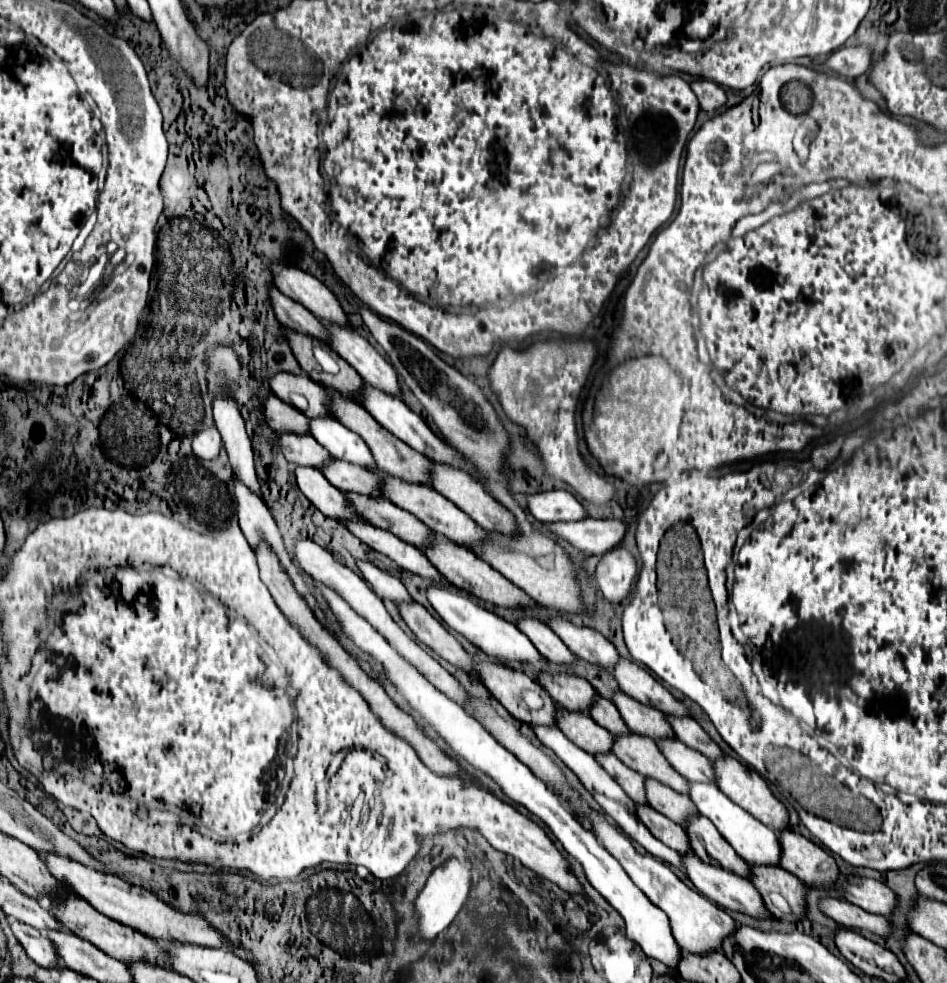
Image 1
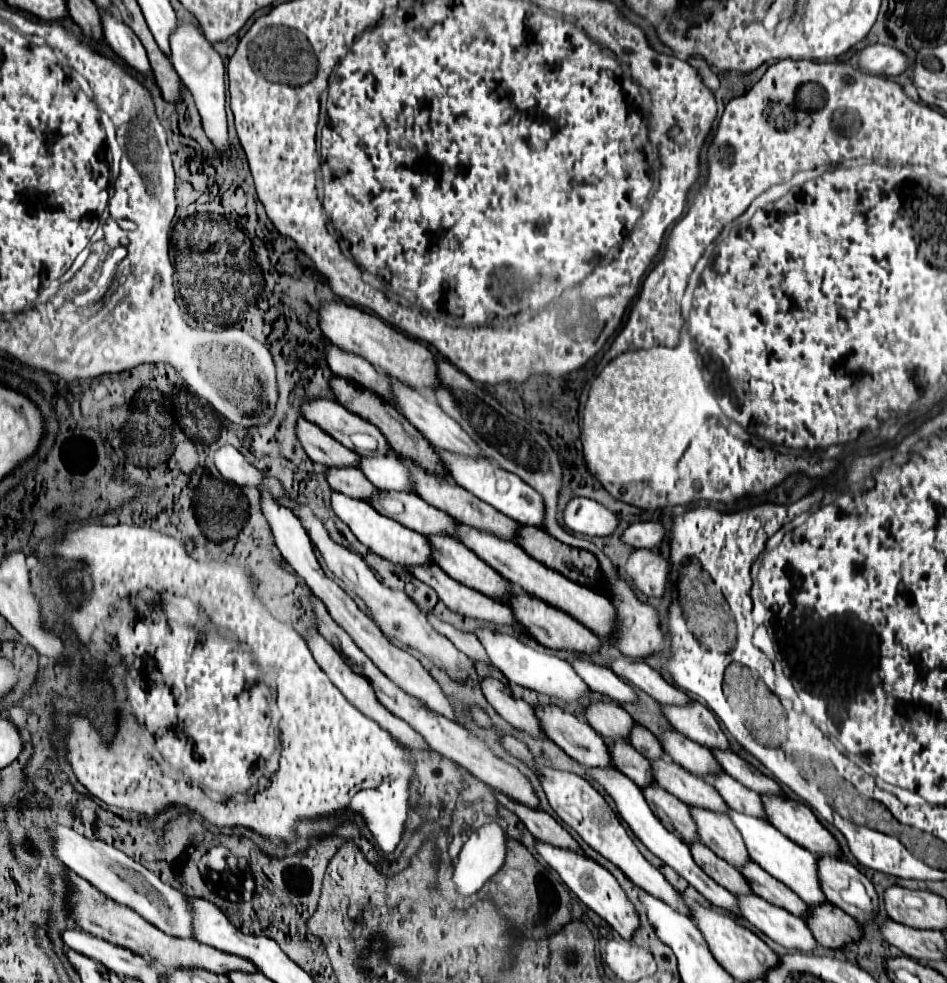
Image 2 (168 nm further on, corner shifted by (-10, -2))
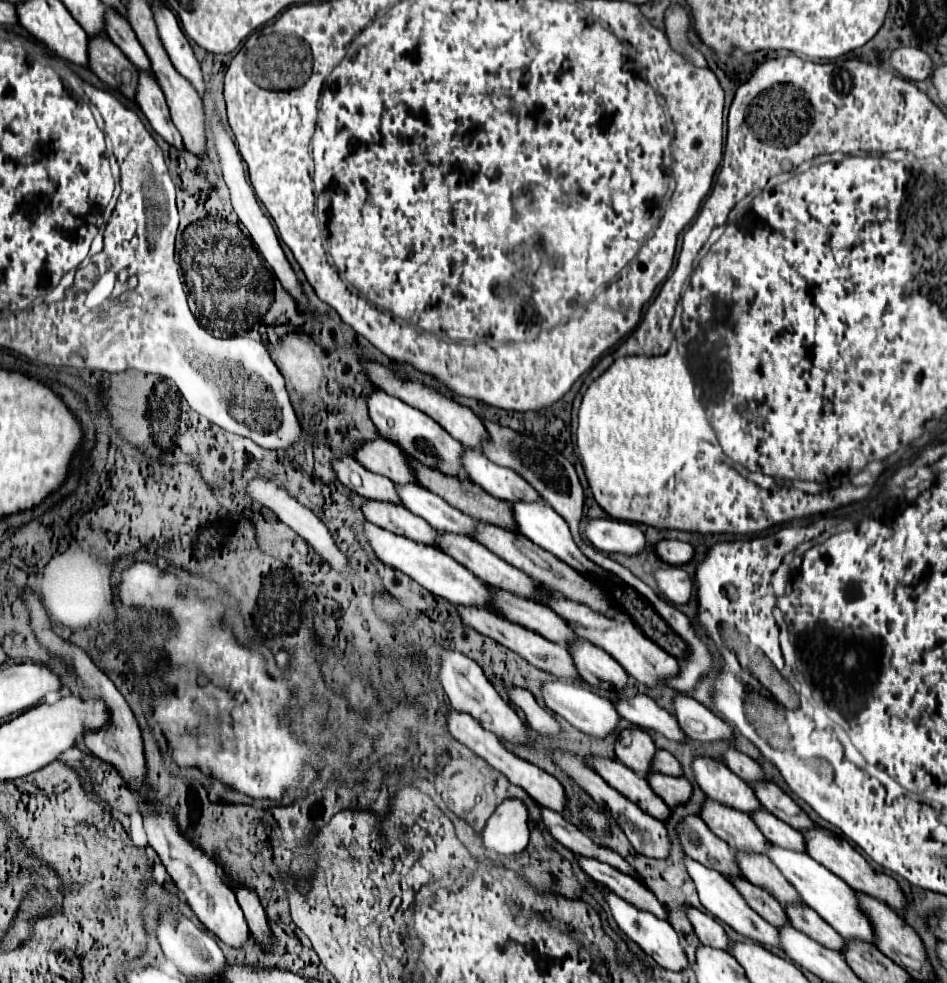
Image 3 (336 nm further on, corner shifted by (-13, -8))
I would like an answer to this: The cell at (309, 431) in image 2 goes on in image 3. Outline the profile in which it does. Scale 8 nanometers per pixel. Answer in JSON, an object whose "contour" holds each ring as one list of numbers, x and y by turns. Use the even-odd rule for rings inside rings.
{"contour":[[338,456,332,462,332,470,334,470,336,478,346,488,360,494,362,498,386,500,386,502,400,504,400,500,394,492,394,482,390,482,386,476,380,476,380,474,374,474,374,472,366,470,352,456]]}

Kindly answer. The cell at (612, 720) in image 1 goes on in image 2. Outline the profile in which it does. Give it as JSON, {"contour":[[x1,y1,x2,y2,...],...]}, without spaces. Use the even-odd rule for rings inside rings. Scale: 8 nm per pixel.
{"contour":[[635,726,633,728,633,732,631,732,631,746,639,752,639,754,643,754,645,758,661,758,663,756,663,746,661,746,661,742,647,730,647,728,643,728,643,726]]}

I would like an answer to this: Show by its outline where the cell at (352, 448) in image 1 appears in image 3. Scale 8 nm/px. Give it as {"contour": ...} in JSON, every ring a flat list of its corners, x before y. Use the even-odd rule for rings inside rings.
{"contour":[[416,482,408,484,396,484,396,494,400,496,400,502,404,508,408,508,412,514,424,518,432,528,442,528,454,534,466,534,472,536,474,520,460,510,452,508,444,498,438,494,426,490,424,486]]}

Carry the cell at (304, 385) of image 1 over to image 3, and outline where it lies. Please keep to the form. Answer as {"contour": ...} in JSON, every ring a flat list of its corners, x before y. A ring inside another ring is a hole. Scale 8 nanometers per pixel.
{"contour":[[376,436,374,440,368,440,354,450,354,458,370,472,382,474,396,484,414,482,414,476,410,472,410,466,406,464,406,458,402,456,402,450,390,440]]}

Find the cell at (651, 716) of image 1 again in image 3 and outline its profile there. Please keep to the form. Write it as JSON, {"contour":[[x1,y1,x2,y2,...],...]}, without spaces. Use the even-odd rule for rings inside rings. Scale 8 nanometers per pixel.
{"contour":[[696,756,692,760,692,772,702,792,712,800,718,798,746,814,760,806,752,788,740,780,726,764,708,756]]}

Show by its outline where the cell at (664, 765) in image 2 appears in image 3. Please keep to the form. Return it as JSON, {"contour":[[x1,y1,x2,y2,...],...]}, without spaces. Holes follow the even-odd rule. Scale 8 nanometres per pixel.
{"contour":[[706,798,700,808,700,818,718,838,726,840,730,848,750,848,750,852,764,852,766,838,748,814]]}

